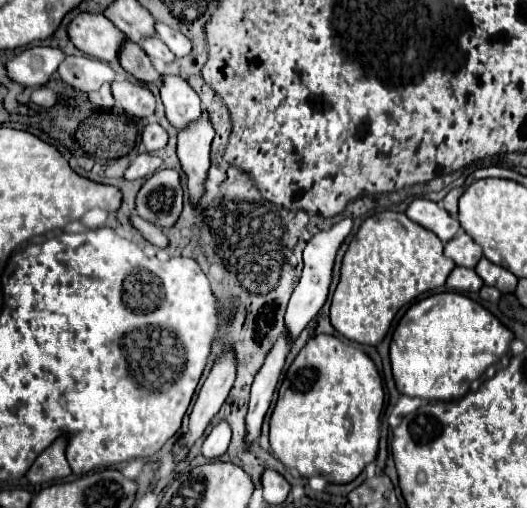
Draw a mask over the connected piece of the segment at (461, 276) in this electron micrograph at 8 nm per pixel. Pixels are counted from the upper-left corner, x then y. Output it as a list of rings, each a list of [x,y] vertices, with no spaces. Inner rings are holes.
[[[455,267],[447,279],[447,287],[453,291],[479,291],[483,287],[483,279],[477,277],[475,269],[467,267]]]

